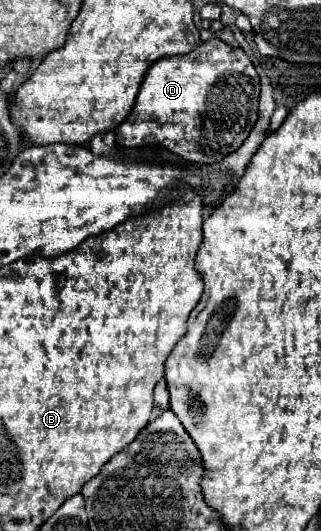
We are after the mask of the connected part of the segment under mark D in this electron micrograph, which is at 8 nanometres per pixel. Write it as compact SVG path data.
M209 38L207 42L201 42L193 52L185 56L161 58L149 68L131 114L117 130L117 142L119 146L127 148L163 146L185 162L217 164L219 160L235 152L243 144L243 140L247 140L257 120L259 94L259 76L249 56L241 48L233 48L221 38Z

